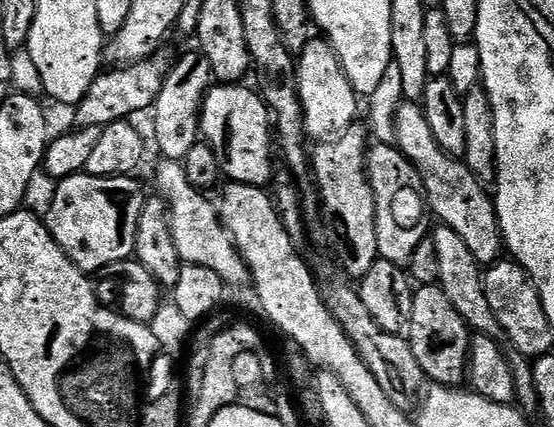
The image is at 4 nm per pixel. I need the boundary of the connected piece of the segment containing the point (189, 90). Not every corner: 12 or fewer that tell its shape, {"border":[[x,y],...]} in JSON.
{"border":[[200,53],[170,66],[153,139],[183,161],[199,142],[213,70]]}

